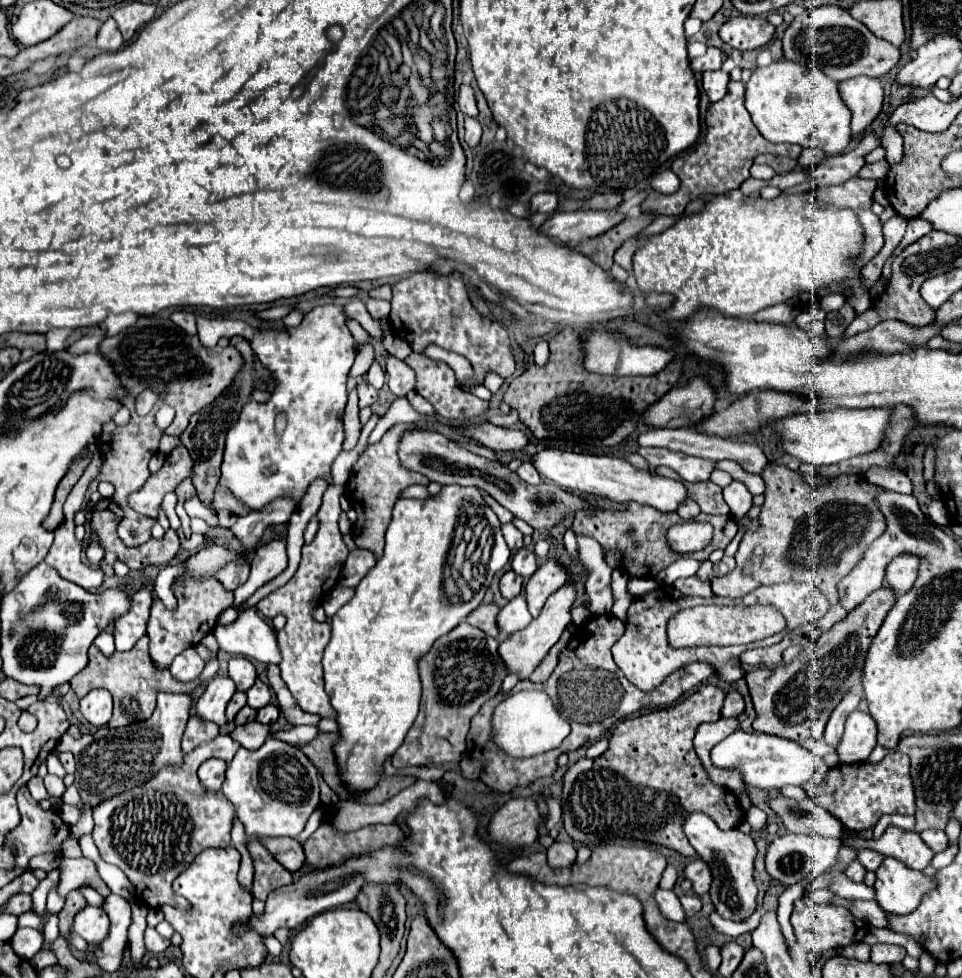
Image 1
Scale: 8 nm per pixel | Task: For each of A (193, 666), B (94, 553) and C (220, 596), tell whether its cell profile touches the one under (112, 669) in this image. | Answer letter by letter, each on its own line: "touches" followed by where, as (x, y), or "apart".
A: touches (176, 679)
B: apart
C: touches (150, 654)

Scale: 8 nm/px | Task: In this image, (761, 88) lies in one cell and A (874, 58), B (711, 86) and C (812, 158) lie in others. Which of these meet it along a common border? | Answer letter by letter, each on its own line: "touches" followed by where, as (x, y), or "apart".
A: touches (811, 67)
B: apart
C: touches (817, 148)

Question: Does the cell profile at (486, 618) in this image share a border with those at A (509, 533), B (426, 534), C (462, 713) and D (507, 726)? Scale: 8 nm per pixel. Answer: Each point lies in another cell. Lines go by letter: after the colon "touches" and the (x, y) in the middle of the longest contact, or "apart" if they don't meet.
A: apart
B: touches (472, 610)
C: touches (480, 629)
D: apart

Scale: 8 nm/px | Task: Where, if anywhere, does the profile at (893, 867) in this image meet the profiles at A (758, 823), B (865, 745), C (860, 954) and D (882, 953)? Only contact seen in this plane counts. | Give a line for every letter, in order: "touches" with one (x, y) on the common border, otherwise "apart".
A: apart
B: apart
C: apart
D: apart

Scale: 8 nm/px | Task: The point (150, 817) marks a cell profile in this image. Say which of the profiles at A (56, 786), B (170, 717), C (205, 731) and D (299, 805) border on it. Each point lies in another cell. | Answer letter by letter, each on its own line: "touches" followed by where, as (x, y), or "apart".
A: apart
B: touches (142, 784)
C: touches (201, 744)
D: touches (230, 802)

